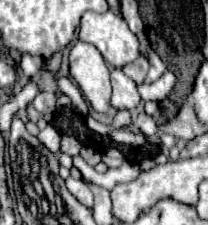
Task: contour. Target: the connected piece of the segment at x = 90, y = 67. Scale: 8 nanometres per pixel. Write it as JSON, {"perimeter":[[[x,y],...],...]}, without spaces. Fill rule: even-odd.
{"perimeter":[[[78,41],[68,55],[70,77],[82,91],[82,97],[90,103],[90,107],[104,115],[110,109],[110,73],[100,51],[90,45]]]}

